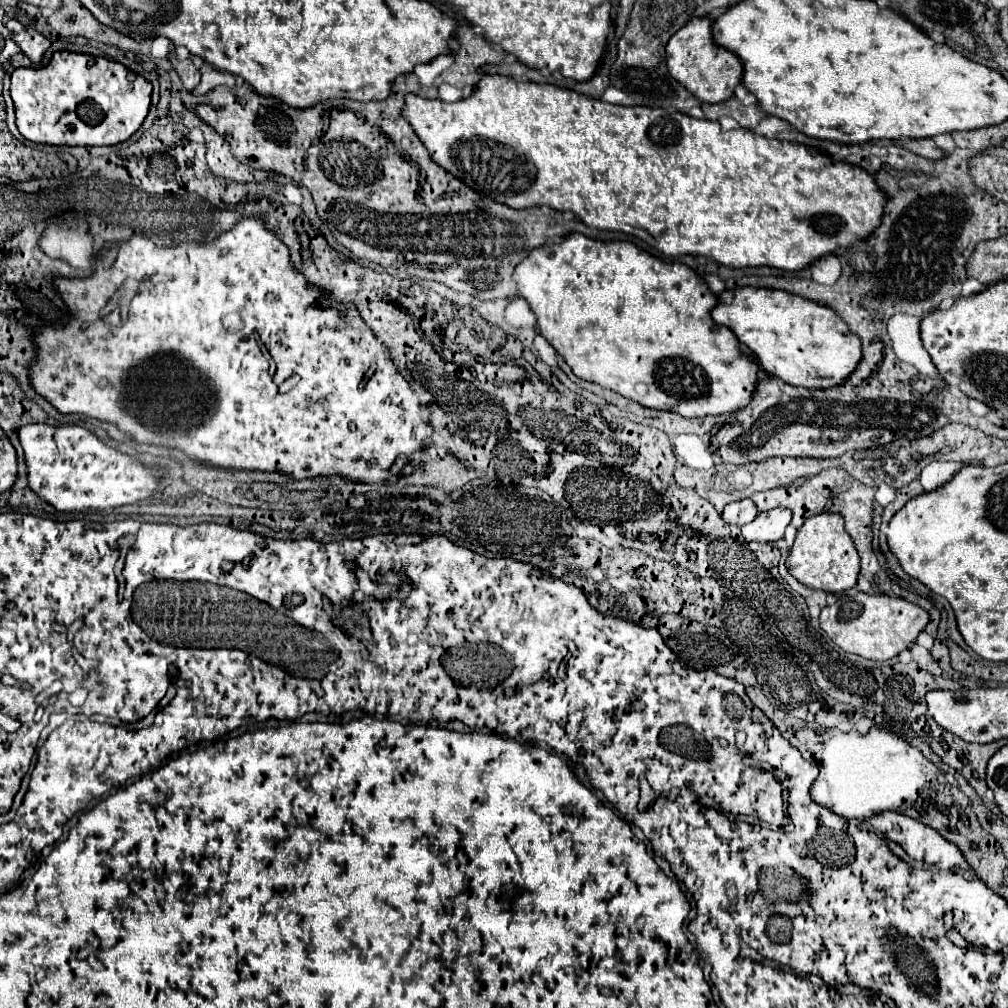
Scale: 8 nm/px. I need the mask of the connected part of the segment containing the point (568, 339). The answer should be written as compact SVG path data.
M568 233L560 243L550 243L542 245L530 251L530 255L518 263L518 267L512 273L512 279L516 283L516 289L520 297L524 297L536 315L536 325L542 337L558 351L558 355L570 365L572 373L580 379L598 383L600 387L612 389L644 407L654 407L654 409L666 409L680 413L684 417L704 417L704 415L718 415L718 413L732 413L748 405L752 397L752 389L756 385L756 371L758 363L754 361L754 355L740 345L740 341L734 337L734 333L728 327L718 327L710 319L710 309L716 305L716 295L708 289L702 277L698 277L690 267L682 263L666 263L642 249L638 249L630 241L598 241L584 237L582 233Z

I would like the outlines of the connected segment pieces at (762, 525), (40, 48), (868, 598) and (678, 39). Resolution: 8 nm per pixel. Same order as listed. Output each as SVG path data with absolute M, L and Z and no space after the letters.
M772 509L766 513L758 513L756 519L742 527L742 535L746 541L762 541L772 543L784 537L784 531L792 519L792 513L788 509Z
M8 19L6 27L12 31L14 41L20 45L20 49L24 51L26 57L30 57L34 63L40 63L42 55L48 51L50 41L46 37L42 37L34 27L22 25L16 19Z
M858 591L840 595L834 605L824 607L820 613L820 627L842 651L872 661L886 661L908 649L916 641L920 631L924 631L926 623L928 613L906 599L888 595L866 595Z
M690 19L690 23L678 29L666 45L666 65L670 75L682 83L690 95L702 99L702 103L724 103L734 95L742 79L742 63L734 53L714 45L710 25L710 19Z

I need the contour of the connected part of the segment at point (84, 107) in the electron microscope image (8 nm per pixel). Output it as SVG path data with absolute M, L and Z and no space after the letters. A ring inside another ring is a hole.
M56 51L52 61L40 69L16 69L12 73L10 95L16 107L16 125L24 139L44 145L68 145L68 147L92 147L92 145L116 145L126 141L132 133L136 133L150 107L152 85L138 85L148 83L138 81L140 75L130 75L130 71L114 61L104 57L92 57L86 53L72 53L72 51Z

